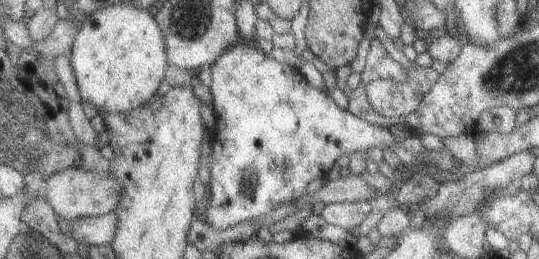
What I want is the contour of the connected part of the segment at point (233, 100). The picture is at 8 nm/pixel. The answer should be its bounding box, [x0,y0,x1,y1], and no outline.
[205,42,467,231]

